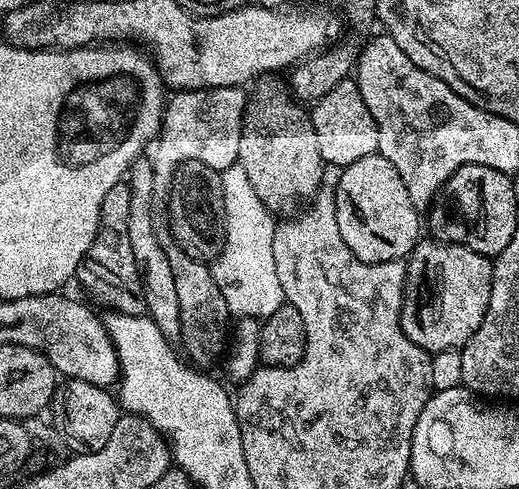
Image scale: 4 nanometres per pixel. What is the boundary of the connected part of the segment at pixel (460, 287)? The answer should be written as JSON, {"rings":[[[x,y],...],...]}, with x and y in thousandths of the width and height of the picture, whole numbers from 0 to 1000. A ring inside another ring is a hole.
{"rings":[[[803,497],[782,532],[786,556],[778,577],[778,613],[771,642],[771,663],[782,689],[790,689],[798,706],[827,722],[892,714],[906,689],[913,689],[921,665],[929,665],[929,648],[936,648],[948,589],[948,542],[950,532],[942,524],[913,517],[913,509],[898,509],[881,497]]]}

